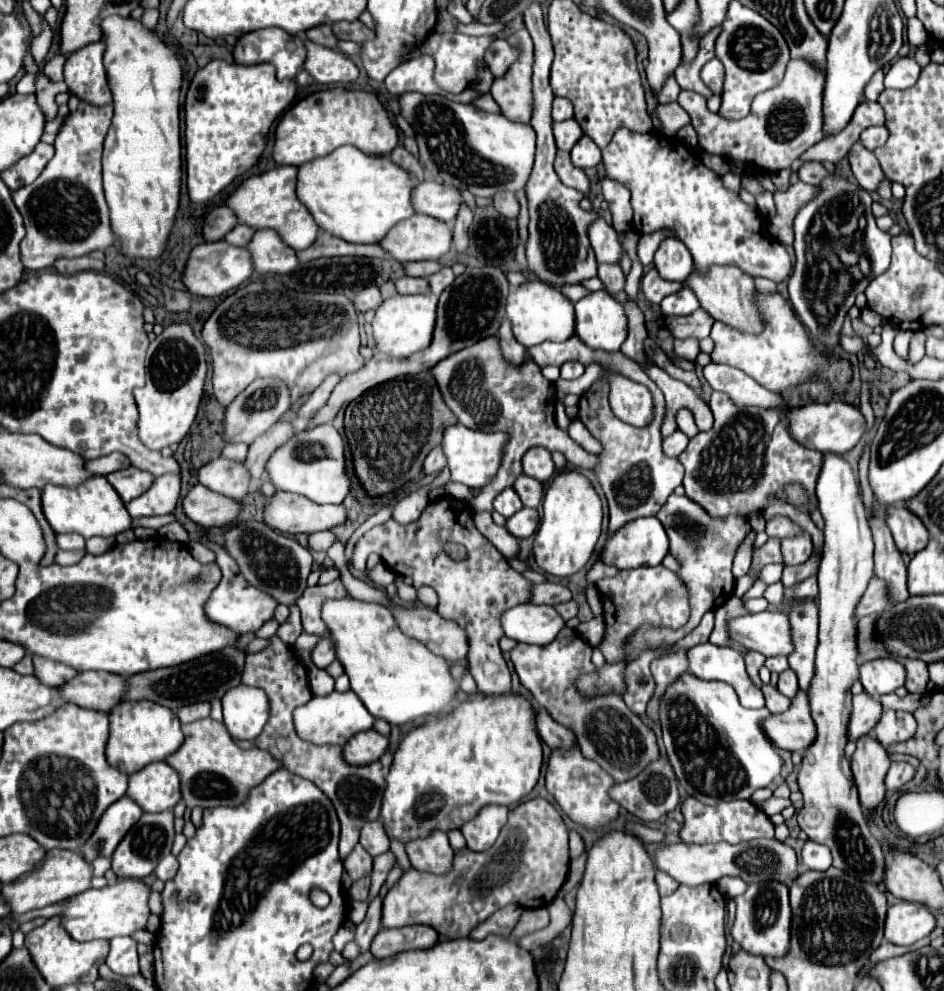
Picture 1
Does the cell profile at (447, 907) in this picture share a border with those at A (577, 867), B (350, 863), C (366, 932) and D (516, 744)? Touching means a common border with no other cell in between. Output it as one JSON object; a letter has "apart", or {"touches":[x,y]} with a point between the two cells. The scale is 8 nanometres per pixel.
{"A":{"touches":[566,875]},"B":"apart","C":{"touches":[381,913]},"D":{"touches":[517,804]}}

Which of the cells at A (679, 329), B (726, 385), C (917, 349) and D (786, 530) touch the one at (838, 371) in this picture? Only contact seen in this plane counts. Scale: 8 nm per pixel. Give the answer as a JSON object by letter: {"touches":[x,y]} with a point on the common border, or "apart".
{"A":{"touches":[711,328]},"B":{"touches":[747,375]},"C":"apart","D":"apart"}

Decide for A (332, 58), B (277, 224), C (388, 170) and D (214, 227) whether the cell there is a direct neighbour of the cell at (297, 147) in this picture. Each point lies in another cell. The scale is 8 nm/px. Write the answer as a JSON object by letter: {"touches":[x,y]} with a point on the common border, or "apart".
{"A":{"touches":[339,85]},"B":{"touches":[287,165]},"C":{"touches":[344,145]},"D":"apart"}

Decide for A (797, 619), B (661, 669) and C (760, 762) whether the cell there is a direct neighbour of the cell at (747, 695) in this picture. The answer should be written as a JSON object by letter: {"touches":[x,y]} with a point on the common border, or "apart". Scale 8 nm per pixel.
{"A":"apart","B":{"touches":[686,660]},"C":{"touches":[729,685]}}

